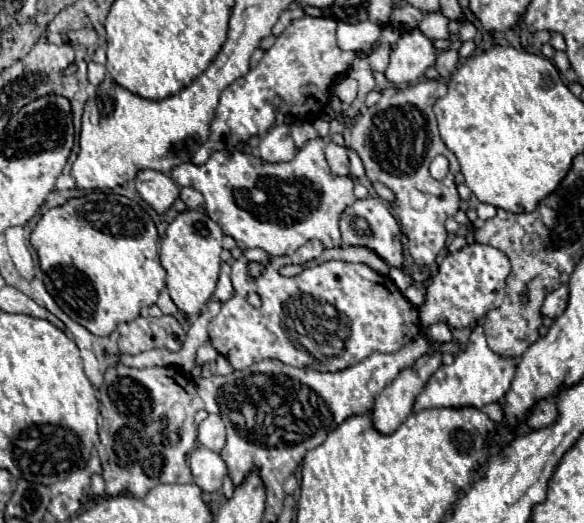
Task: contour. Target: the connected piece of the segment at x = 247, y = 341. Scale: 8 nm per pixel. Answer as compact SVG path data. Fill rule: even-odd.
M307 241L303 247L299 247L291 257L275 257L267 263L267 253L263 249L245 249L239 259L233 263L231 281L235 287L235 295L221 305L219 315L209 323L209 339L211 345L227 357L227 361L233 365L233 369L245 369L261 359L279 359L285 365L291 367L311 367L315 371L341 371L347 369L371 353L395 353L409 341L413 341L419 335L421 321L419 311L415 305L407 303L407 299L401 295L401 291L395 287L395 283L389 277L383 277L375 273L371 267L361 263L345 263L345 261L327 261L317 267L305 269L297 277L283 277L279 269L287 263L305 265L313 259L317 259L323 253L321 241ZM253 259L263 259L267 263L267 269L261 277L253 279L247 275L247 263ZM247 293L259 293L263 305L255 309L247 303Z

